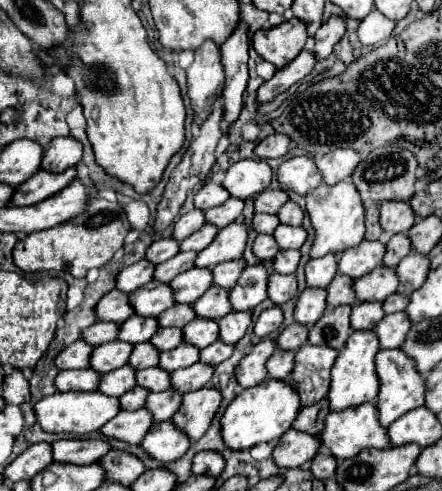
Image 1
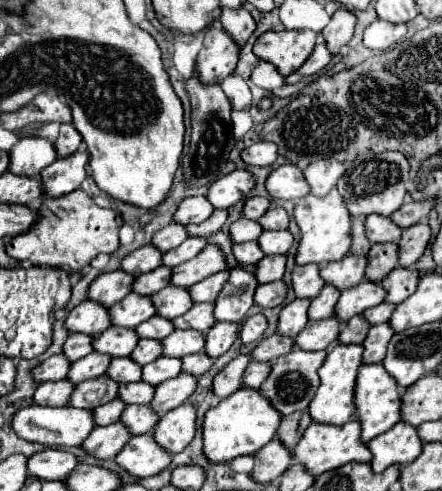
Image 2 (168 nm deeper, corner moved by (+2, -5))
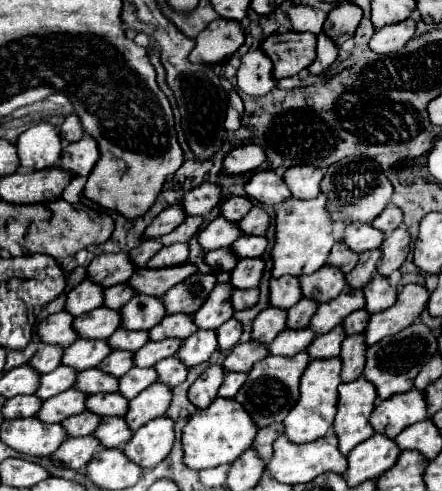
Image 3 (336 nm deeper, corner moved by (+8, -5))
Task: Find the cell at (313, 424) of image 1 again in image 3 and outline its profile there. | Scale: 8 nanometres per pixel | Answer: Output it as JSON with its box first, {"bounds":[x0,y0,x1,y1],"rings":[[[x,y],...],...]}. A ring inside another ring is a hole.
{"bounds":[252,422,284,460],"rings":[[[280,422],[280,424],[270,424],[270,426],[258,430],[252,448],[258,452],[258,456],[260,456],[262,460],[272,458],[272,442],[274,442],[280,434],[284,434],[284,424],[282,424],[282,422]]]}

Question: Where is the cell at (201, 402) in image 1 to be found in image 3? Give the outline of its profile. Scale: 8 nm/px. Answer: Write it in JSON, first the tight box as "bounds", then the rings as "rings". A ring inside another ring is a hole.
{"bounds":[122,416,174,470],"rings":[[[160,416],[144,424],[140,430],[136,430],[132,440],[124,446],[122,452],[132,462],[150,470],[166,458],[168,450],[172,450],[172,440],[174,440],[174,422],[170,418]]]}

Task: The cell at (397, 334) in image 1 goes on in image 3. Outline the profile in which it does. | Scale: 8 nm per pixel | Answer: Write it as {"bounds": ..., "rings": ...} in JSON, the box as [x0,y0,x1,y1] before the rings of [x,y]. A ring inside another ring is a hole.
{"bounds":[342,334,366,382],"rings":[[[354,334],[348,336],[342,342],[342,382],[352,382],[356,378],[362,376],[364,370],[364,352],[366,352],[366,342],[364,342],[364,334]]]}

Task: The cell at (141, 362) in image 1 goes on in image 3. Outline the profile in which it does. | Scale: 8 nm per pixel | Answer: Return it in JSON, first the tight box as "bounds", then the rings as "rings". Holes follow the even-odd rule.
{"bounds":[74,368,118,394],"rings":[[[98,368],[82,370],[76,378],[74,388],[82,390],[84,394],[96,394],[96,392],[116,392],[118,378],[112,374],[104,374]]]}

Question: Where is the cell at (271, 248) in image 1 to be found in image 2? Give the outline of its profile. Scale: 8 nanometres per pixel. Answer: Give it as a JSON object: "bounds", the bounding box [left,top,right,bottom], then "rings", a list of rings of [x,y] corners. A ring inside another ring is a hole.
{"bounds":[232,242,264,266],"rings":[[[242,242],[242,244],[234,244],[232,248],[234,258],[238,260],[238,264],[242,266],[252,266],[258,262],[258,258],[262,258],[264,254],[258,250],[256,242]]]}

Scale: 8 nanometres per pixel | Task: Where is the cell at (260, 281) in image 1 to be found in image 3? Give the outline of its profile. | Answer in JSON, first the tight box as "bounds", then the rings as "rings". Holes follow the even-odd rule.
{"bounds":[194,282,234,330],"rings":[[[232,282],[216,284],[204,306],[194,312],[194,324],[202,330],[216,330],[220,324],[234,316],[232,310]]]}

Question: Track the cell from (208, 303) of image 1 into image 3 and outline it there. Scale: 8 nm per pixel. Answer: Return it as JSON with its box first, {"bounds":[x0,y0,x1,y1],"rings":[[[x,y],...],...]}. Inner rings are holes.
{"bounds":[150,314,198,340],"rings":[[[170,314],[160,324],[150,330],[150,340],[164,340],[164,338],[178,338],[184,340],[194,334],[198,328],[192,322],[190,314]]]}

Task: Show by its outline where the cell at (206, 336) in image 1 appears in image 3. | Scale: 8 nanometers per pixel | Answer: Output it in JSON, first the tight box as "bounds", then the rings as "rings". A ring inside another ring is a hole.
{"bounds":[134,338,182,368],"rings":[[[166,338],[160,342],[146,342],[138,352],[134,352],[134,366],[146,368],[146,366],[154,366],[154,362],[168,358],[168,356],[176,356],[176,350],[180,350],[182,340],[176,338]]]}

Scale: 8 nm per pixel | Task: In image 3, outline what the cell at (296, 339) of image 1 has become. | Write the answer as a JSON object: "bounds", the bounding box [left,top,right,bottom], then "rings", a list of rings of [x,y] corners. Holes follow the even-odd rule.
{"bounds":[224,342,268,372],"rings":[[[246,342],[246,344],[236,344],[226,360],[224,360],[224,370],[230,372],[248,372],[260,358],[268,356],[268,346],[260,344],[260,342]]]}

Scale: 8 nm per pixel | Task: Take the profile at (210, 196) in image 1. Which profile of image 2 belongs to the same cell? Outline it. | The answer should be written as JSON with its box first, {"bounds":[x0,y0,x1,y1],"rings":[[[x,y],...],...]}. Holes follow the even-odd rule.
{"bounds":[174,196,212,224],"rings":[[[192,196],[192,198],[184,198],[174,214],[174,222],[178,224],[200,224],[204,222],[210,214],[212,214],[212,206],[210,202],[206,202],[204,196]]]}

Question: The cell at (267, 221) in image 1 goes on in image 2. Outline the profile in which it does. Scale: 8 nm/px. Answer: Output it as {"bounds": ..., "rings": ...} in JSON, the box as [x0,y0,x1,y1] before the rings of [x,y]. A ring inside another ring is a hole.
{"bounds":[230,218,262,244],"rings":[[[240,218],[240,220],[230,224],[230,238],[232,238],[234,244],[248,242],[248,240],[258,240],[258,234],[262,234],[262,228],[254,220]]]}

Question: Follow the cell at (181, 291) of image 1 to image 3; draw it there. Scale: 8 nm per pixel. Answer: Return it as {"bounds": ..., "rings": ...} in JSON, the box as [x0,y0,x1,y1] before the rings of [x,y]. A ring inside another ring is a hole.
{"bounds":[120,294,166,330],"rings":[[[136,294],[136,298],[120,308],[120,314],[122,328],[126,330],[150,330],[166,316],[160,298],[146,294]]]}

